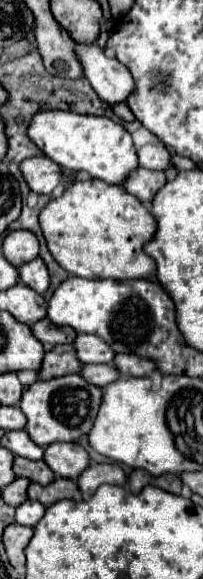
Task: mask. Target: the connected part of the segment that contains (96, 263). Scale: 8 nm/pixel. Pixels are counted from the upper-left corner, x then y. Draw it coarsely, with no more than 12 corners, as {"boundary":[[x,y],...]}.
{"boundary":[[75,181],[39,215],[85,279],[147,279],[155,217],[135,195]]}

